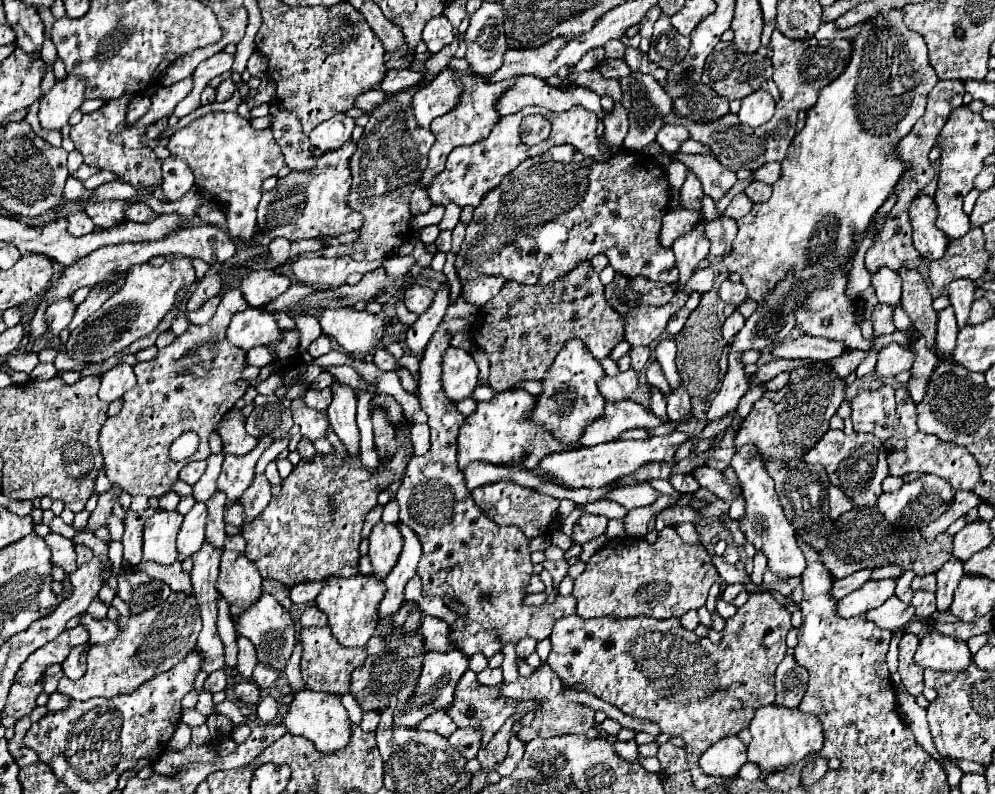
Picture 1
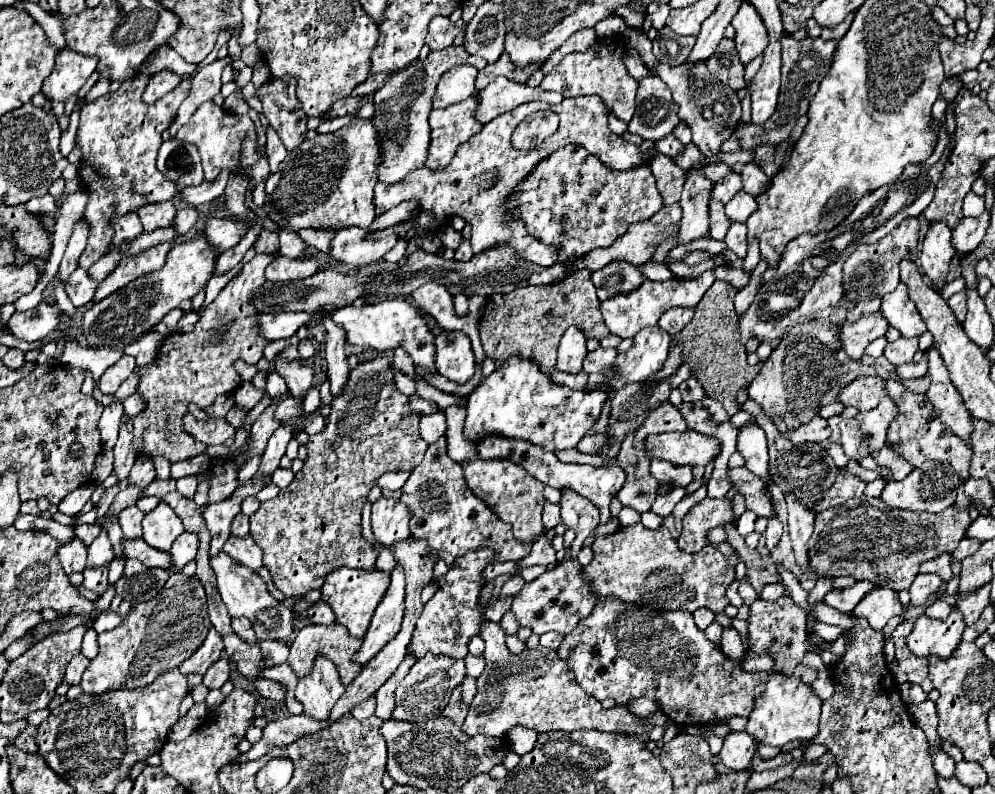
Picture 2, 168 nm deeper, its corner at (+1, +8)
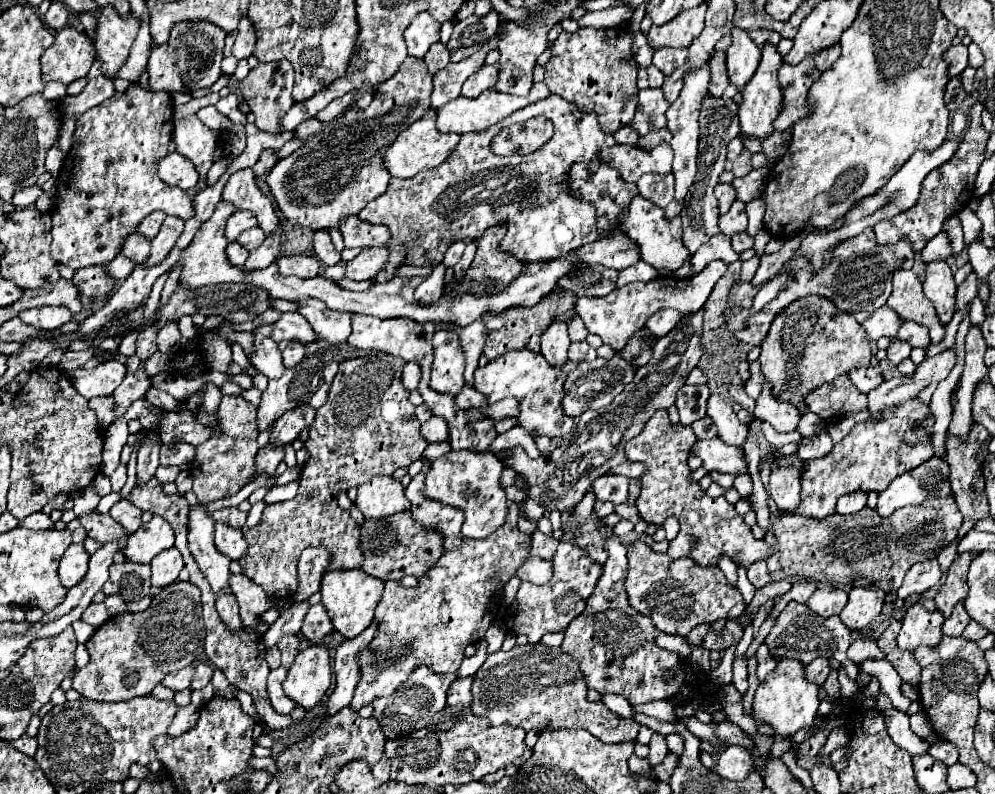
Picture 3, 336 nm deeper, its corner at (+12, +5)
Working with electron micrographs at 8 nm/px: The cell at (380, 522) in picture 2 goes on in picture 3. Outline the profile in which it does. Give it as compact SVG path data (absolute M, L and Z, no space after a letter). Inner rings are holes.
M374 476L366 484L358 486L358 498L354 504L366 520L390 518L410 508L402 484L392 476Z

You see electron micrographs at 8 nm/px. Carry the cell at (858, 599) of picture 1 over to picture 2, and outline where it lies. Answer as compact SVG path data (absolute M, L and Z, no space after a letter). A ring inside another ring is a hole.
M857 581L851 587L845 589L833 589L825 595L823 603L827 603L829 607L837 609L839 613L851 613L855 609L855 605L873 589L875 585L871 581Z

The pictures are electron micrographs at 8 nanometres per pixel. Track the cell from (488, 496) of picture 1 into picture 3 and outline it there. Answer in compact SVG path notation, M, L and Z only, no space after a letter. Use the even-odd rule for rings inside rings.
M448 452L446 456L432 462L426 474L424 494L426 498L440 500L442 504L450 504L464 510L466 520L462 524L462 534L466 538L486 538L498 526L502 526L502 522L506 522L508 516L508 500L504 486L500 484L502 470L502 462L492 452Z

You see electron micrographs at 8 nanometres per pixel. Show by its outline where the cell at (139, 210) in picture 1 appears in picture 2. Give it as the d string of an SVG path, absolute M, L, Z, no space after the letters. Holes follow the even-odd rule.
M167 201L167 203L151 203L151 207L141 207L141 211L137 215L143 223L143 229L151 233L155 229L169 227L175 217L175 211L177 211L175 205L171 201Z

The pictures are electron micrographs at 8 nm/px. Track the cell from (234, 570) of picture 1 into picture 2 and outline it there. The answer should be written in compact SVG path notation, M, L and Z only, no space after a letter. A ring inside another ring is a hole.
M231 535L231 537L227 539L227 543L225 543L223 549L225 549L225 553L231 555L237 563L241 563L241 565L245 565L245 567L249 567L249 569L253 569L253 571L263 565L263 551L261 551L261 547L253 541L251 535L247 535L247 537L235 537L235 535Z

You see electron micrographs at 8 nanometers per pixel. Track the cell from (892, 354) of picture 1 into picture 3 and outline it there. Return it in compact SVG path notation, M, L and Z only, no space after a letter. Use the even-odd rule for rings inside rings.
M892 338L892 342L890 342L890 346L888 346L888 356L886 356L886 360L892 364L892 366L898 366L904 358L908 358L910 356L910 350L912 350L912 346L910 344L906 344L906 342L900 342L898 338Z

